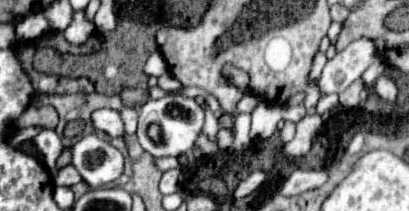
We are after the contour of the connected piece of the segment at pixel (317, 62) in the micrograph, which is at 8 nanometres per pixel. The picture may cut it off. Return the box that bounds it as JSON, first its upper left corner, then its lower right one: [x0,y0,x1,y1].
[310,52,327,80]

